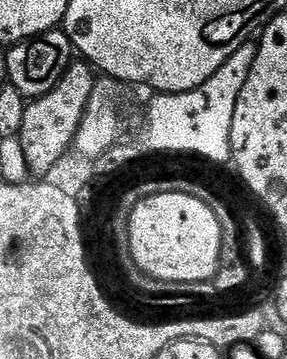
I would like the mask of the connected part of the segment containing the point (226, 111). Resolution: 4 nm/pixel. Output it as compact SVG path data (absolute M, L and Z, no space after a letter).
M247 42L205 84L190 92L156 94L144 114L144 131L138 137L145 151L193 154L208 162L231 163L230 124L234 124L234 107L238 104L238 96L242 96L243 85L246 84L256 55L257 43Z

